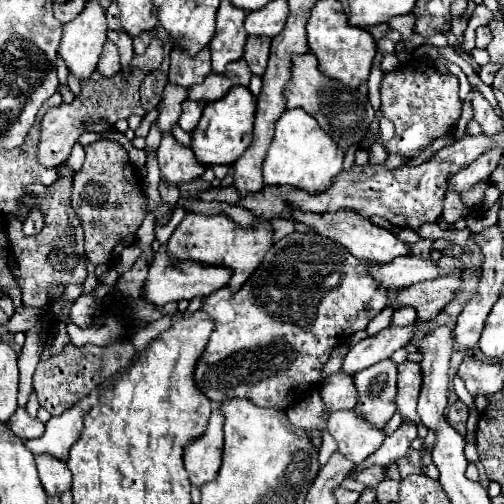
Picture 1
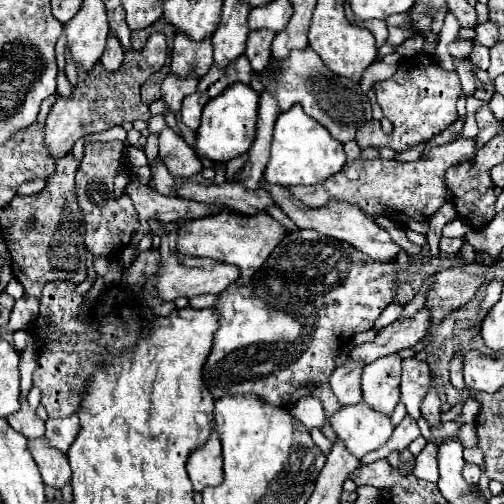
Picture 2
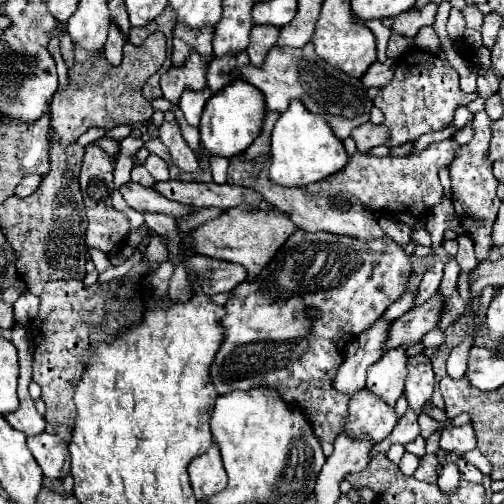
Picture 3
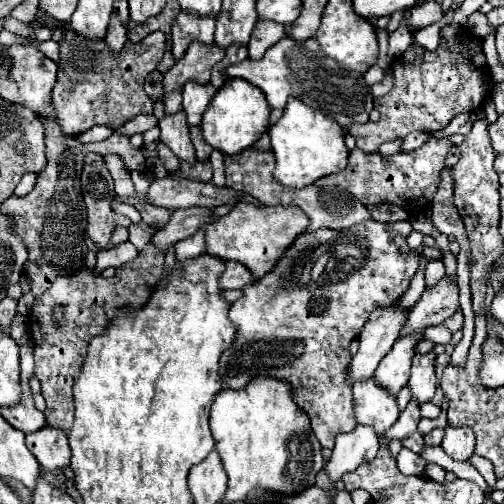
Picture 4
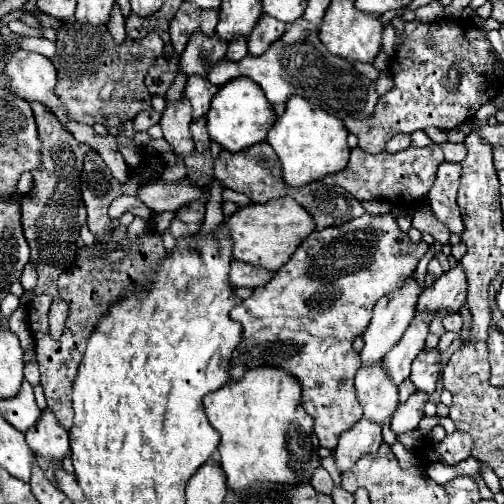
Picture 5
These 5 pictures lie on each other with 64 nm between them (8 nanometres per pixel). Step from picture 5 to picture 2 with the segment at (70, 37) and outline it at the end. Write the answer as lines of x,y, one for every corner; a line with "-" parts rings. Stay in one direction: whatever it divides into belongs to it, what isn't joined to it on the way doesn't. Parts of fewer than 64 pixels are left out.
152,34
142,50
128,48
124,52
124,62
116,72
108,72
100,62
94,64
92,70
78,68
78,82
72,88
68,98
56,96
56,102
50,108
46,120
46,146
52,158
66,156
74,142
86,134
104,132
112,126
120,126
124,122
134,120
150,120
148,106
140,100
140,86
164,66
166,60
166,38
162,34

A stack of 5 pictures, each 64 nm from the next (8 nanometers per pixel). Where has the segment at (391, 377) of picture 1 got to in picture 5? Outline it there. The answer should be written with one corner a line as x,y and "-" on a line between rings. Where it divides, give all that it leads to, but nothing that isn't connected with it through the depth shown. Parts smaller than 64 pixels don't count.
418,312
412,318
412,322
410,322
408,330
404,332
404,336
400,338
400,342
384,356
384,360
382,360
384,368
386,368
388,376
392,376
392,380
396,384
400,384
402,380
406,380
410,376
410,364
412,364
412,360
426,346
428,328
430,328
430,318
422,316

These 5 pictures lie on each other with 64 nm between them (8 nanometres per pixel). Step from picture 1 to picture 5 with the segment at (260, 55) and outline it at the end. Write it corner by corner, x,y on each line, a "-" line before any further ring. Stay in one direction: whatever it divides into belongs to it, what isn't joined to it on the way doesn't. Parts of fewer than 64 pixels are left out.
262,14
260,20
256,22
256,28
248,36
248,52
260,56
260,52
264,52
274,40
278,40
284,34
284,30
286,30
284,22
268,14

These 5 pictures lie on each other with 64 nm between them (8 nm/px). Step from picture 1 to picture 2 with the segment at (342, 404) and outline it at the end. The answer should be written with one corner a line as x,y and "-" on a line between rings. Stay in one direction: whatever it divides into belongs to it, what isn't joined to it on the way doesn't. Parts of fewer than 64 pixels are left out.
346,358
346,362
342,366
338,366
330,378
330,386
332,392
338,396
340,404
356,404
362,398
362,390
360,390
360,376
362,376
362,368
364,364
360,360
350,360

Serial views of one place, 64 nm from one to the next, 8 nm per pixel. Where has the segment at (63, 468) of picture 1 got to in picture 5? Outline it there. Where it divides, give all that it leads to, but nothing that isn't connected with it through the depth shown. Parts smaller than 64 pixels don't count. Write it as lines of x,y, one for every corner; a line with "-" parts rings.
44,408
40,420
24,434
30,450
54,464
58,464
68,452
68,432
66,428
56,420
52,410

